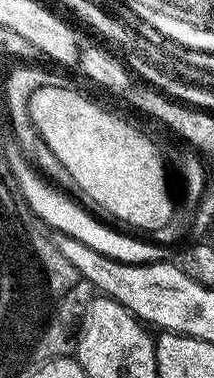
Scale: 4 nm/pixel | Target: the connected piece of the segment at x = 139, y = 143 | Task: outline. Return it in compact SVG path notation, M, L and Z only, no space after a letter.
M59 84L41 86L34 92L29 101L29 115L45 146L51 148L59 164L67 168L74 187L91 196L97 206L111 212L111 216L119 216L119 220L131 228L138 226L149 232L174 221L173 198L165 179L167 166L163 154L153 147L147 135L108 114L79 91Z

